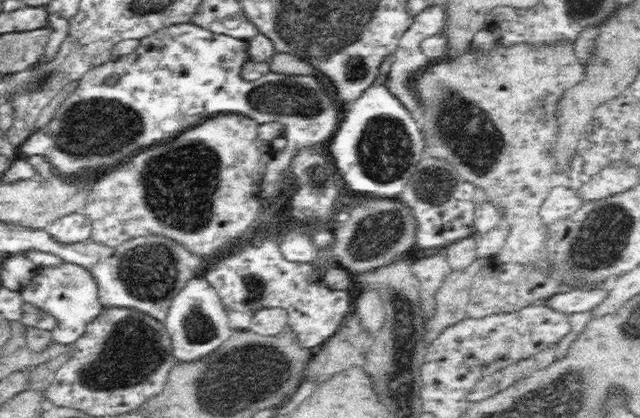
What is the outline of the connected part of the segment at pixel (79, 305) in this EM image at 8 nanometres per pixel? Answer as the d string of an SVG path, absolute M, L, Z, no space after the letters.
M65 262L56 268L41 267L40 272L20 294L27 303L42 308L55 317L58 325L51 332L54 341L63 345L77 342L87 331L87 326L106 310L99 301L98 287L91 274L71 262Z

